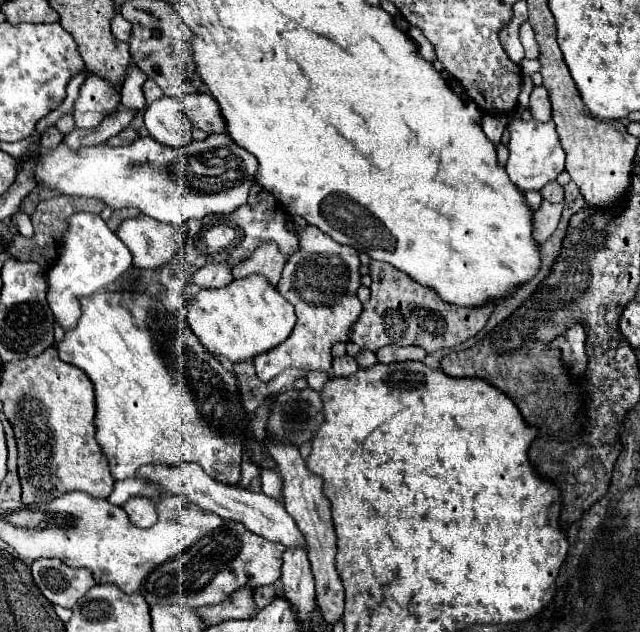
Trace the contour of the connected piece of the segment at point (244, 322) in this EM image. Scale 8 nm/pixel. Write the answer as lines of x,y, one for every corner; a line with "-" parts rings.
250,275
246,279
232,281
222,289
198,291
196,297
188,303
188,323
210,353
220,355
230,363
242,363
242,361
252,361
256,355
266,353
278,347
282,341
286,341
296,325
296,315
294,315
294,307
276,291
276,287
272,287
260,275

